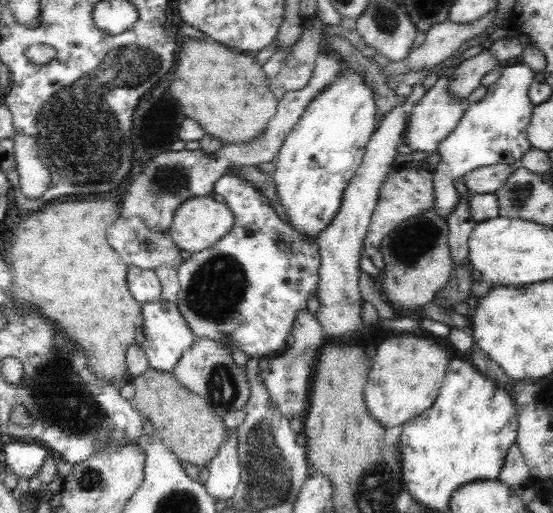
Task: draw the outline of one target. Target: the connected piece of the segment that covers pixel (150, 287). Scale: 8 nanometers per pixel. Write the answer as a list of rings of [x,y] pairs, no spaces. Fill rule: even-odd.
[[[130,265],[125,272],[127,285],[138,304],[156,301],[161,298],[161,282],[152,269],[141,269]]]

